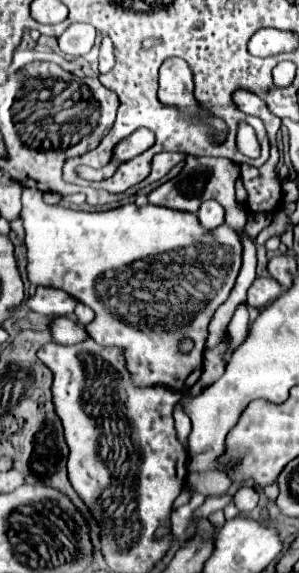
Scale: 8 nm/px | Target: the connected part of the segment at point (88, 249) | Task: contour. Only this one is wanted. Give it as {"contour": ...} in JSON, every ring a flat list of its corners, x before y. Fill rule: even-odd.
{"contour":[[24,187,21,202,30,282,36,286,52,286,64,290,78,302,90,306,96,312,96,318,86,326,86,332,102,346,118,346,124,350,126,370,130,372,134,386,166,386,174,392,186,394,200,380,208,322,216,308,228,298,240,272,242,234,256,238,272,222,272,214,248,212,248,220,242,232,234,230,228,224,222,224,214,232,208,232,204,230,196,214,154,204,124,204,108,212,82,212,50,206,42,200,40,190,27,187],[184,336,190,336,194,340,190,354,178,352,178,340]]}

